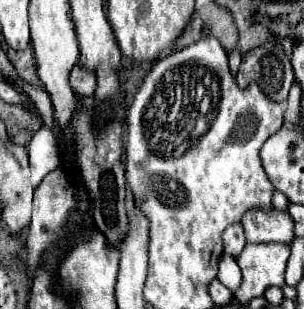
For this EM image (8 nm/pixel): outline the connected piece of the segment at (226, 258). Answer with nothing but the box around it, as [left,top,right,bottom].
[217,254,241,292]

